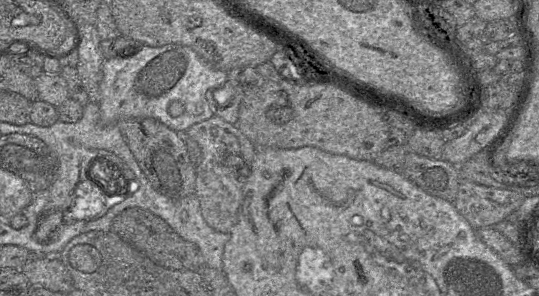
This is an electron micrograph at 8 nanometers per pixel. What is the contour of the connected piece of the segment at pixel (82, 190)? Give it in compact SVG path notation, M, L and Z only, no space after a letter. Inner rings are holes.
M91 169L86 172L86 180L79 181L74 191L74 197L70 207L64 211L64 224L78 220L90 220L101 217L116 204L124 200L129 194L126 188L125 194L107 195L100 188L100 178ZM127 191L127 193L126 193Z

